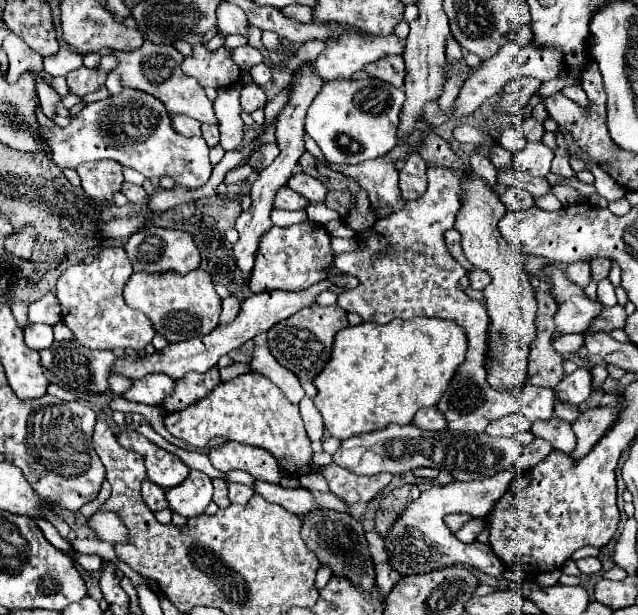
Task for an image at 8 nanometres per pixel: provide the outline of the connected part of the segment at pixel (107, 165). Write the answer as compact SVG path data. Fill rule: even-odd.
M91 161L81 163L77 167L77 173L81 177L81 187L87 195L103 201L111 201L113 193L121 191L123 173L121 165L117 161Z

